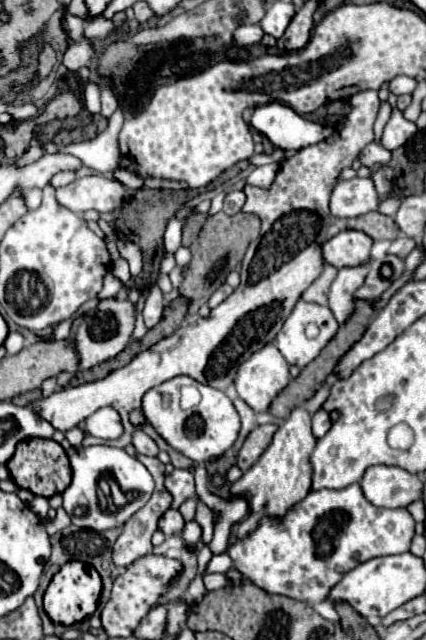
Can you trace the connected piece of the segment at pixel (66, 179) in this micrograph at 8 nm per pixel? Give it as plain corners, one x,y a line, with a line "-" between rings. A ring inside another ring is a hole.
59,172
59,174
55,174
55,176
49,180
49,184
51,184
53,188
61,188
61,186
71,184
73,180
75,180
75,174
73,174
73,172

